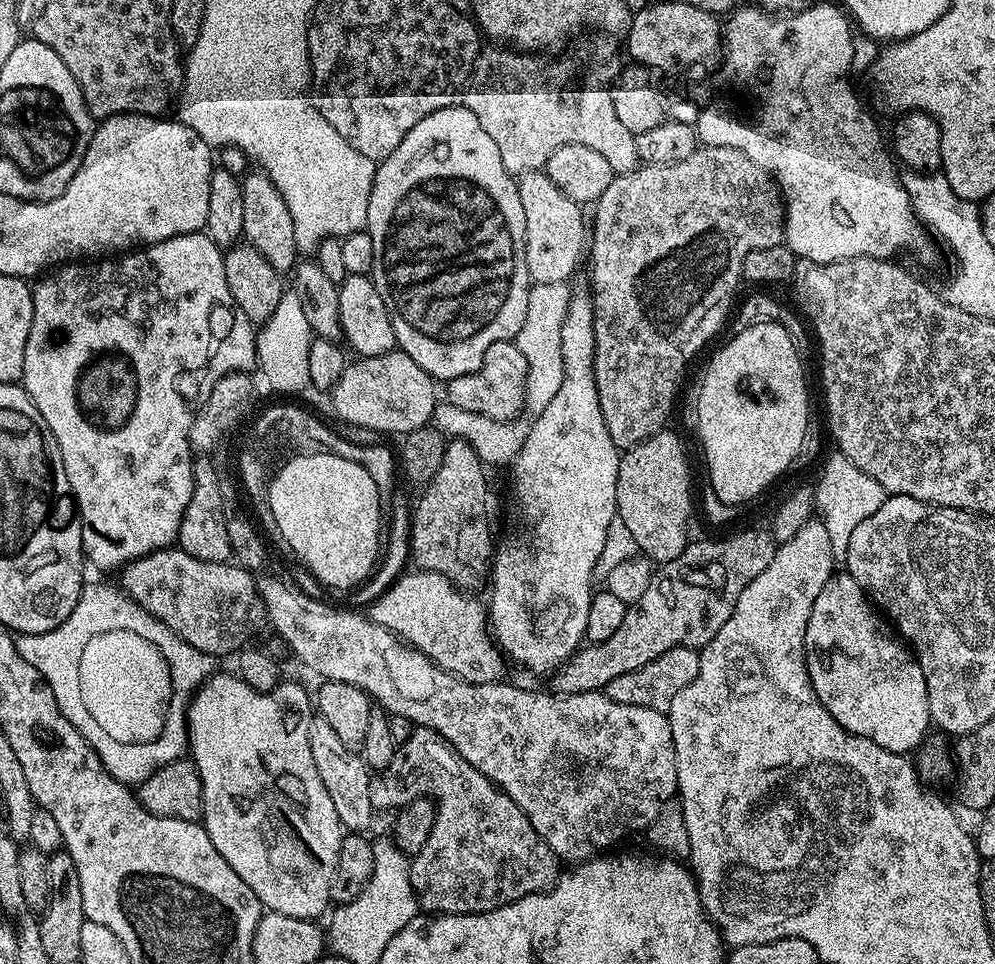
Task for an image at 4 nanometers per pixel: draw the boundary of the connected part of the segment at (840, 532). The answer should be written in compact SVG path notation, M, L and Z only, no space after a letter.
M839 450L833 451L833 456L824 464L820 485L815 485L814 504L823 519L826 530L830 530L832 548L837 557L847 557L848 539L854 526L878 514L878 508L882 506L885 499L885 490L877 480L870 478L866 470L858 470L858 466L854 466L854 462L850 462L850 458L846 458Z

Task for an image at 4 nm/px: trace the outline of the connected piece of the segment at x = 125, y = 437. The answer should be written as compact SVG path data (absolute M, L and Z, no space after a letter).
M202 231L178 234L174 238L166 238L157 244L144 246L115 258L104 258L99 262L68 262L35 281L32 301L34 318L30 326L30 338L26 342L22 387L34 402L34 406L38 406L46 426L58 442L62 466L66 470L66 478L70 482L72 498L76 502L82 526L82 546L87 563L91 567L93 564L96 568L120 570L125 564L132 564L151 552L173 547L180 535L186 506L190 502L196 481L192 476L194 445L190 439L194 413L201 404L208 403L208 396L223 376L228 376L231 372L248 372L258 364L257 333L246 314L238 310L230 294L230 286L226 286L224 252L209 238L207 231Z

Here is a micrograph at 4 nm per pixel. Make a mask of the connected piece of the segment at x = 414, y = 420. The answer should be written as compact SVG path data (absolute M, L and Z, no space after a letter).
M393 350L353 361L345 367L330 396L333 410L346 423L356 428L369 428L372 432L406 434L436 416L437 381L426 374L410 354Z

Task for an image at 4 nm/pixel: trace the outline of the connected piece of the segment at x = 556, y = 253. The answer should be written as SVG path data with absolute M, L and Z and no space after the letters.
M541 170L539 172L528 172L528 173L526 173L526 175L519 177L518 187L520 190L520 197L522 198L522 214L526 214L526 270L528 271L529 281L531 281L532 284L549 284L550 282L571 281L570 278L572 276L572 271L575 270L576 266L580 262L580 254L583 252L583 250L585 253L585 250L586 250L586 244L585 244L585 248L584 248L584 212L585 212L585 209L583 207L581 207L581 205L575 204L575 202L573 200L571 200L570 198L566 198L566 194L562 194L562 190L558 190L558 186L554 186L554 182L550 182L550 178L543 170Z

